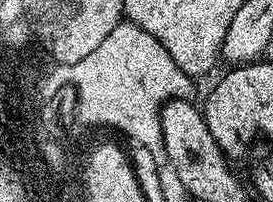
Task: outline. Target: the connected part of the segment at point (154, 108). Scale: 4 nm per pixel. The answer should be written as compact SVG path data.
M129 22L117 24L112 34L108 34L108 38L88 54L88 58L73 64L72 72L72 87L78 95L77 119L86 124L115 128L131 136L129 139L133 143L148 146L156 157L164 153L162 107L169 100L195 99L192 77L172 62L172 54L164 50L155 36Z

